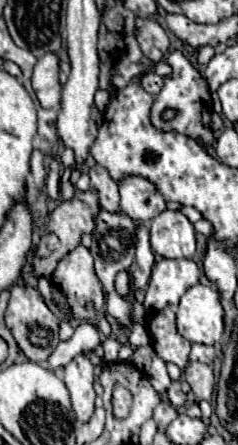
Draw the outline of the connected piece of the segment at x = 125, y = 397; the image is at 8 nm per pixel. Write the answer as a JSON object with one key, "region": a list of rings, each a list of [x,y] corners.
{"region":[[[115,386],[113,408],[115,408],[115,416],[117,418],[125,418],[127,410],[131,408],[131,394],[127,394],[127,390],[123,386]]]}

